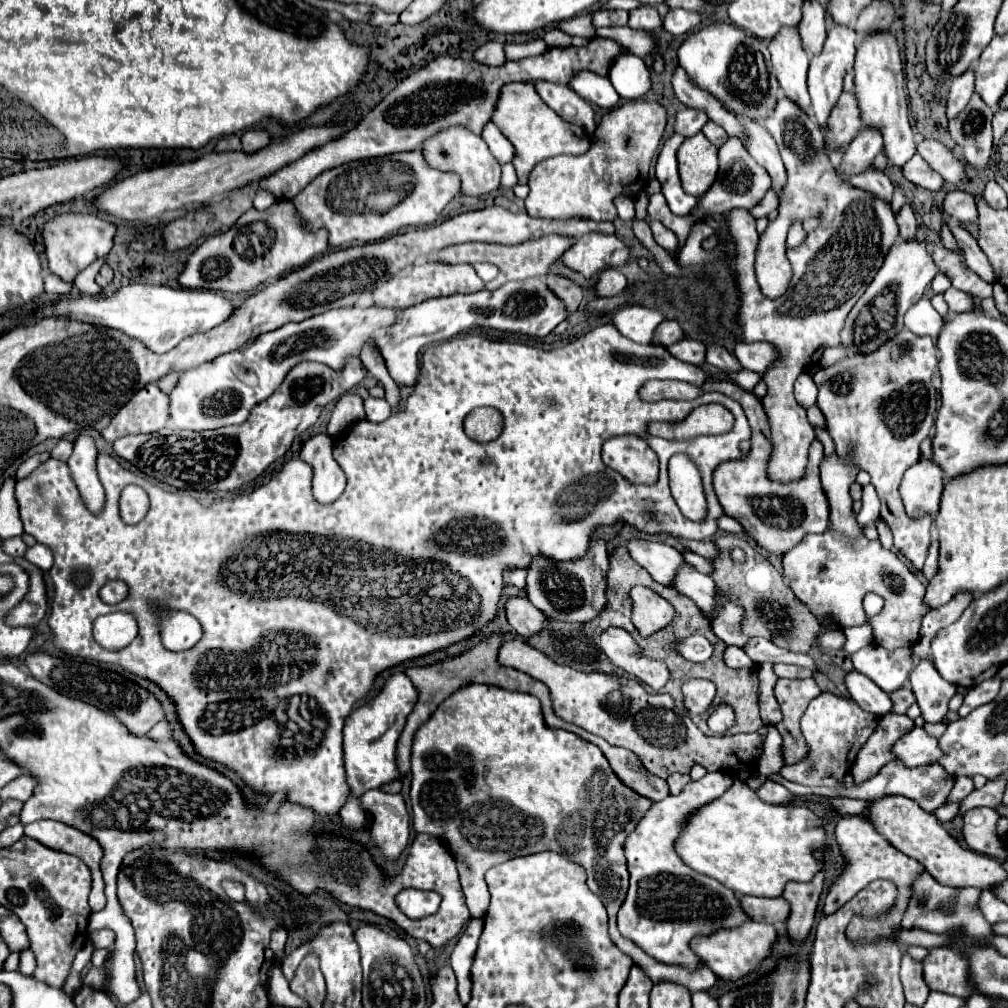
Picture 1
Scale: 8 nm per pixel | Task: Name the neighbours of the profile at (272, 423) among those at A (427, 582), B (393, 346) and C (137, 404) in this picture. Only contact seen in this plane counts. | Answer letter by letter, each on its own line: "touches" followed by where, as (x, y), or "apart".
A: touches (161, 480)
B: touches (275, 390)
C: touches (138, 433)

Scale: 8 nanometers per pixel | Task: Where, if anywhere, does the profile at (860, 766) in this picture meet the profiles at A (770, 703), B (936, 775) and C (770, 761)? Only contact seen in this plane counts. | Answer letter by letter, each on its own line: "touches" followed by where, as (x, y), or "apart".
A: apart
B: touches (877, 772)
C: apart

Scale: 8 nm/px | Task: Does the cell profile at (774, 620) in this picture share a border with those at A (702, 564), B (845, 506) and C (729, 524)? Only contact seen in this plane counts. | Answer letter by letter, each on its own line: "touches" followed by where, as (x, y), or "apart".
A: touches (714, 566)
B: touches (800, 599)
C: touches (733, 533)

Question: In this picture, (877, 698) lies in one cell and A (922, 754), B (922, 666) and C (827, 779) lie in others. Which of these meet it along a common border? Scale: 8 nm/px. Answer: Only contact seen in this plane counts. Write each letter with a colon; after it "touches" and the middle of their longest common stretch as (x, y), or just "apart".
A: apart
B: apart
C: touches (862, 709)

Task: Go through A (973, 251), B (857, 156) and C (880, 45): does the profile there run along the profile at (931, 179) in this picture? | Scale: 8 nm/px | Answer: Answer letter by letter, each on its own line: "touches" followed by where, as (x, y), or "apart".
A: apart
B: apart
C: touches (909, 159)

